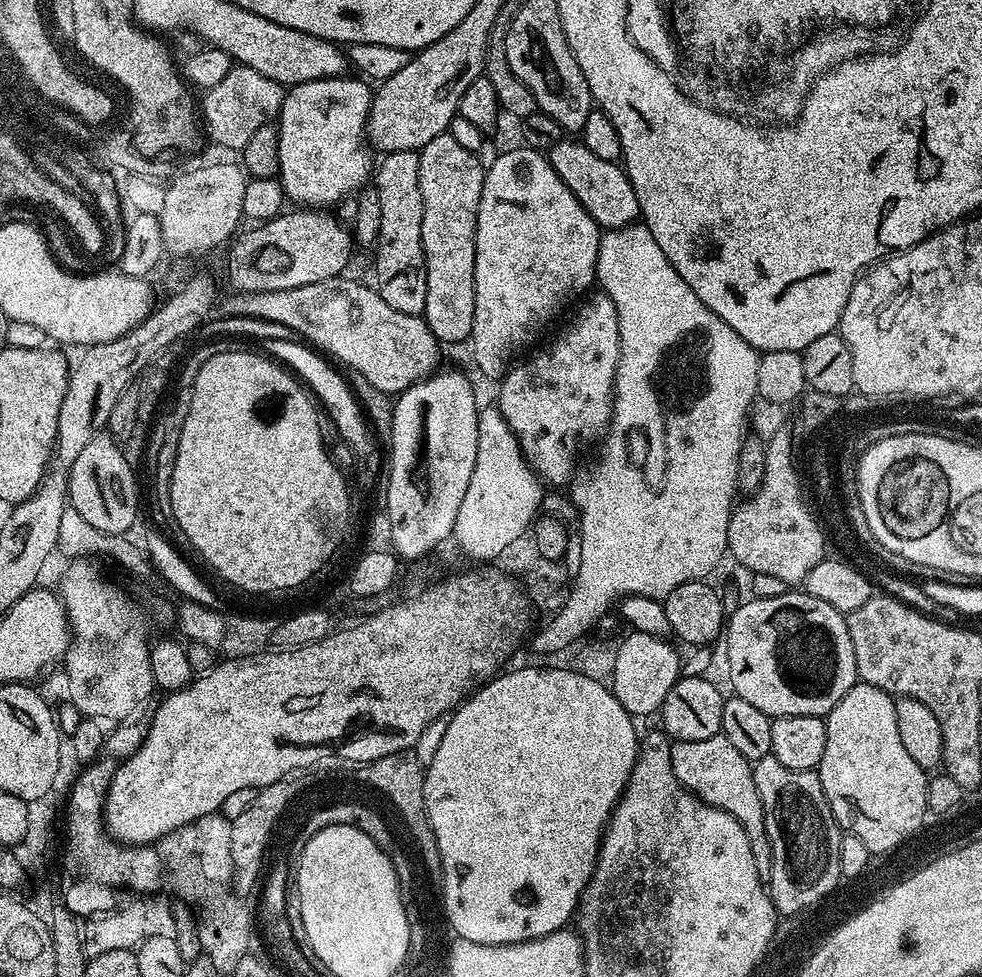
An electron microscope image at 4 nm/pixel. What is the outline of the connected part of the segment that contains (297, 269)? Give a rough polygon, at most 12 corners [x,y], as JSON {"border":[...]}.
{"border":[[285,210],[227,245],[228,284],[291,290],[339,277],[353,233]]}

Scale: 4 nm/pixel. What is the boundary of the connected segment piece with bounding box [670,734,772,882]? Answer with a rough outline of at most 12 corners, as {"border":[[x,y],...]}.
{"border":[[721,734],[675,741],[680,785],[733,816],[771,881],[772,847],[753,761]]}

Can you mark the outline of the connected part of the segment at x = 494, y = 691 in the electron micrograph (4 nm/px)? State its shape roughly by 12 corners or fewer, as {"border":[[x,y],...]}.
{"border":[[505,671],[424,773],[455,935],[573,919],[636,765],[611,687]]}

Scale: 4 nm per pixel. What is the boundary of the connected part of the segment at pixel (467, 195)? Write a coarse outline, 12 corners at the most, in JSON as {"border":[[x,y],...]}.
{"border":[[452,134],[419,149],[426,302],[441,345],[474,326],[485,165]]}

